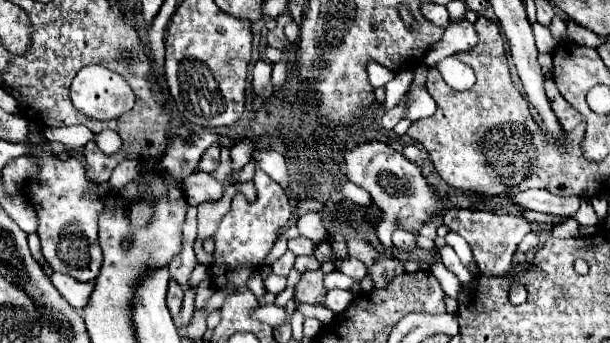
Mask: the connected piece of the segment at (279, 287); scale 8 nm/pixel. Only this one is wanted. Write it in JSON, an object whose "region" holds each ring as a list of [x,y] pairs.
{"region":[[[270,274],[270,276],[264,280],[264,286],[266,286],[268,292],[280,294],[280,292],[286,288],[286,278],[284,278],[284,276],[274,276],[274,274]]]}

